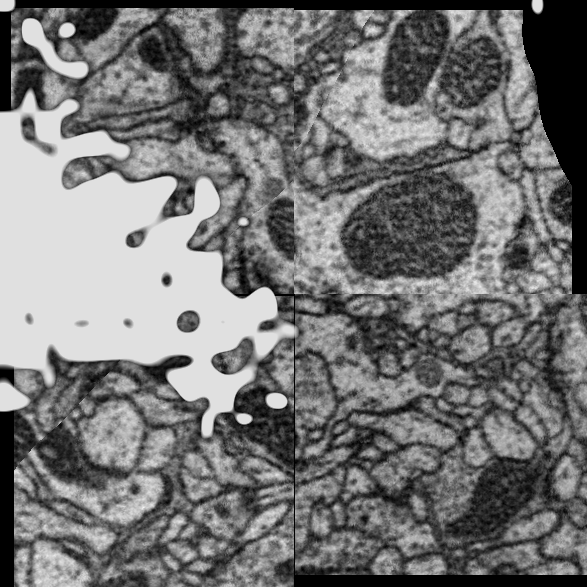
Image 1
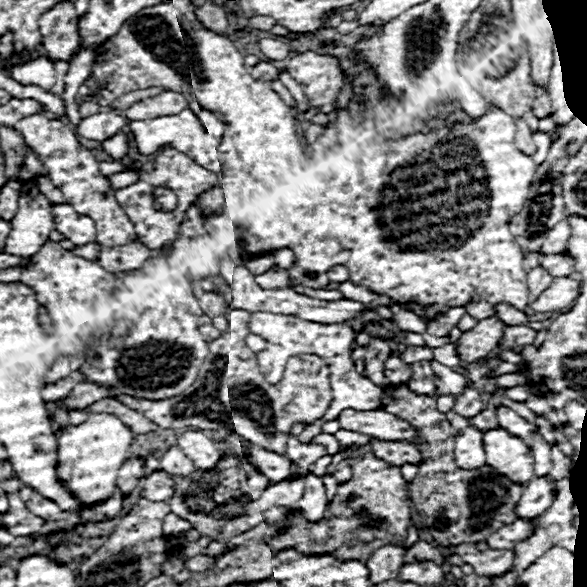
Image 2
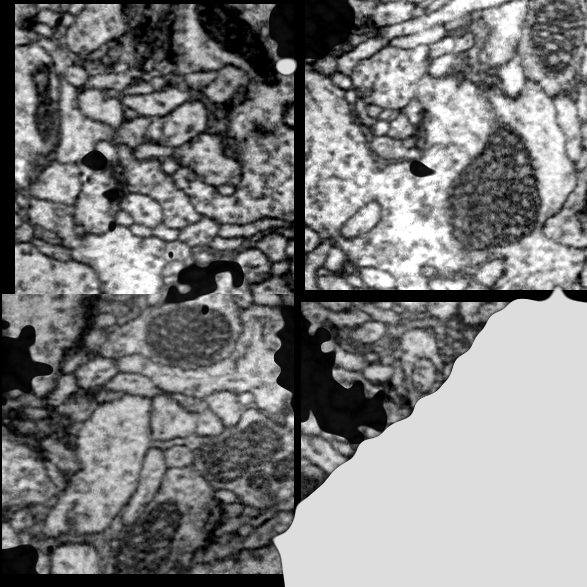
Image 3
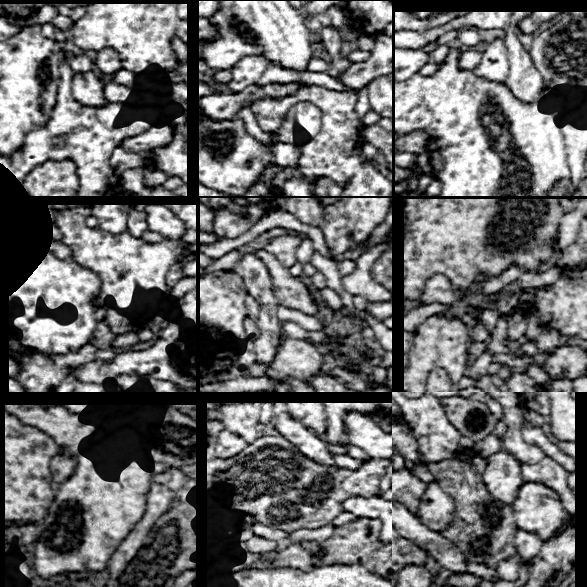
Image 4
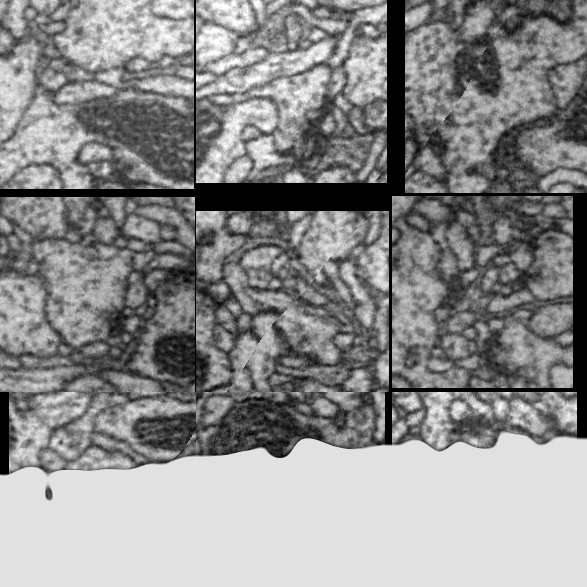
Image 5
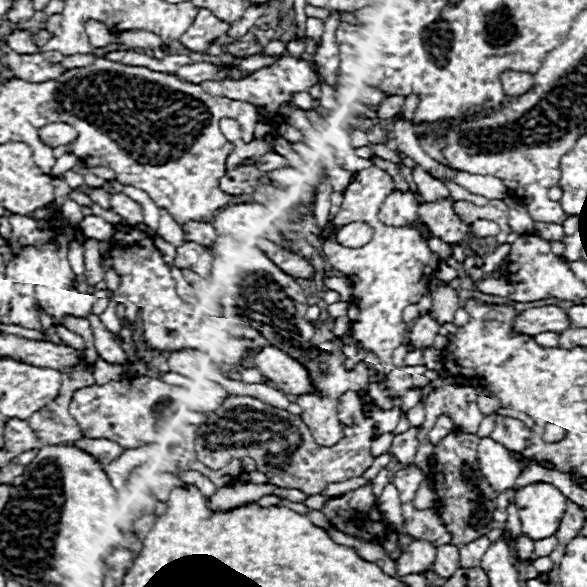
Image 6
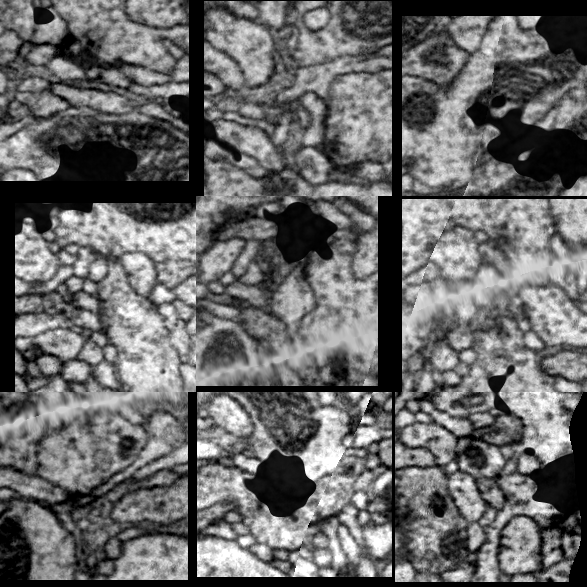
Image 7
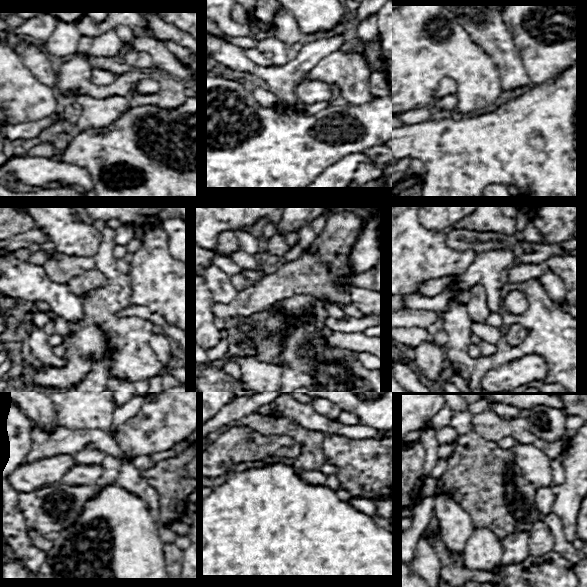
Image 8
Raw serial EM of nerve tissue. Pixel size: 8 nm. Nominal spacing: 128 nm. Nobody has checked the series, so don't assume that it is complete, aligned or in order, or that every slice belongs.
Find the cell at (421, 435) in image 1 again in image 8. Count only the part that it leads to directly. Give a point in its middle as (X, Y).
(264, 379)

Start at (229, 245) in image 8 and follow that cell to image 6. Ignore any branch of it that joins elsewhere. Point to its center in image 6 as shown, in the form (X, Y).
(203, 233)

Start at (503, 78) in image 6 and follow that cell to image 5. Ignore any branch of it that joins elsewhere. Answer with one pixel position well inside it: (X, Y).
(567, 80)

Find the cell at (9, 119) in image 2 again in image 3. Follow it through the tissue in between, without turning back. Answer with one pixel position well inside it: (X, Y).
(103, 82)

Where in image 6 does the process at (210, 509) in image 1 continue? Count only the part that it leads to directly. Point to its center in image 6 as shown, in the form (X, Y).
(280, 443)

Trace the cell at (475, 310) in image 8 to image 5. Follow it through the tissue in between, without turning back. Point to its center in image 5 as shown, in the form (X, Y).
(454, 345)

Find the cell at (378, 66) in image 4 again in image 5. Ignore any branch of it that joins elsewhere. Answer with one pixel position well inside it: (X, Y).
(287, 64)

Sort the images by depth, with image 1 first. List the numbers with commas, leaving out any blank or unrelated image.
1, 2, 3, 4, 5, 6, 7, 8

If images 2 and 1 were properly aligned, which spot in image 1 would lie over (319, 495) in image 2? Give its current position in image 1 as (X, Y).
(327, 494)

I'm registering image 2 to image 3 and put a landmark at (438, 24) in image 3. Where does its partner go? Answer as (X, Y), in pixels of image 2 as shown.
(371, 24)

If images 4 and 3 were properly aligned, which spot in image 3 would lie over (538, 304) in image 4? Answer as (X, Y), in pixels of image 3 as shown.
(524, 277)

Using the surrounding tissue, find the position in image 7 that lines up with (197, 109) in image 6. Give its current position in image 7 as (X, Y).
(173, 152)

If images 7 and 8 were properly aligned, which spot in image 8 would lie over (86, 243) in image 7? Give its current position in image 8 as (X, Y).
(122, 212)

